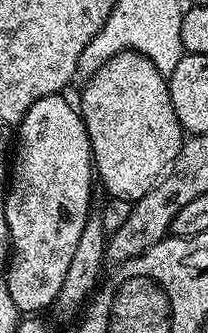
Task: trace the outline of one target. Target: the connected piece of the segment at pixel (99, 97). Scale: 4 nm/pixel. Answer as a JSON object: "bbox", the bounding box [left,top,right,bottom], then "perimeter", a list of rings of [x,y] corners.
{"bbox":[80,51,184,205],"perimeter":[[[122,51],[97,68],[94,75],[83,83],[86,84],[82,87],[80,114],[90,138],[92,167],[96,172],[97,182],[99,179],[106,186],[108,194],[123,199],[126,205],[133,205],[158,184],[172,161],[176,161],[184,142],[184,132],[176,117],[176,109],[172,109],[167,76],[140,52]]]}

